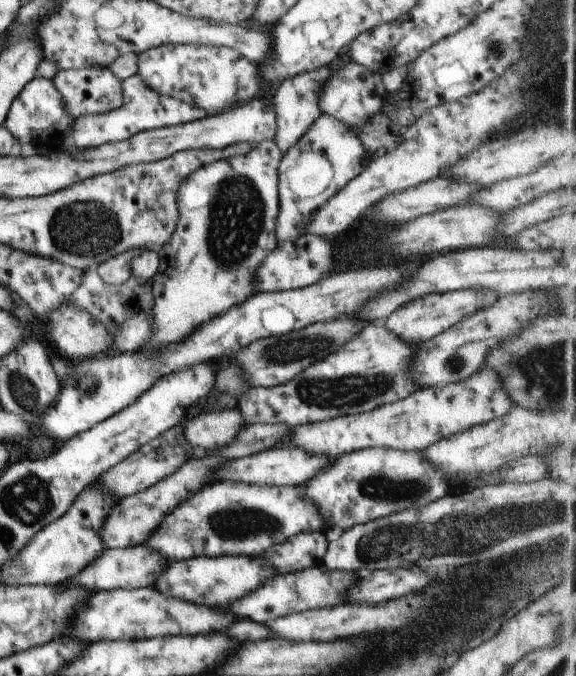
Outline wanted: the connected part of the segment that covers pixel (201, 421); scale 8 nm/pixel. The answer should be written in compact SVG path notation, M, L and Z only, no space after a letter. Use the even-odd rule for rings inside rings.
M237 408L201 414L183 426L183 434L194 450L221 450L225 444L231 444L244 420Z

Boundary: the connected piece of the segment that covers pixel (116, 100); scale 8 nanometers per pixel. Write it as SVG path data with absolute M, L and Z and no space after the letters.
M86 67L85 69L66 69L57 71L51 78L57 92L65 100L65 112L71 116L97 116L124 106L124 92L121 91L121 80L113 76L108 67Z

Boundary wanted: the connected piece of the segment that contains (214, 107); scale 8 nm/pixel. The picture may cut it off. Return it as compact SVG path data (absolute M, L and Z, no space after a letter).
M164 43L149 48L137 55L136 76L157 94L201 108L208 115L221 113L225 108L231 109L261 95L258 67L238 54L237 50L223 46Z

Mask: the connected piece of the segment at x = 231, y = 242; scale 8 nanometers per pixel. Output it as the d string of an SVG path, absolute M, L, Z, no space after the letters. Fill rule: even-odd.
M271 140L254 145L246 154L229 156L197 168L177 188L177 223L169 242L155 252L159 265L151 279L153 298L153 336L141 346L141 352L159 350L187 338L199 324L223 314L227 308L254 296L253 278L257 264L277 246L275 218L279 212L277 168L282 153Z

